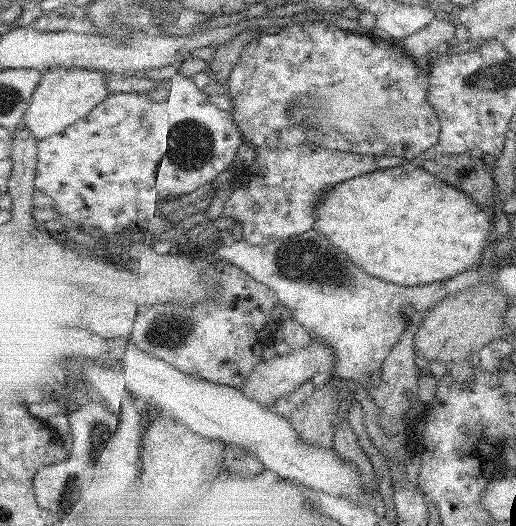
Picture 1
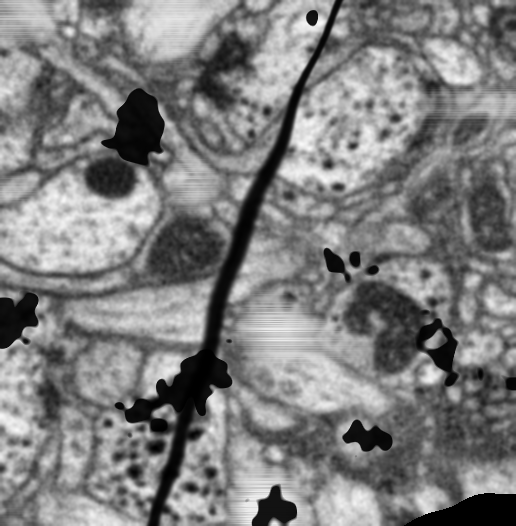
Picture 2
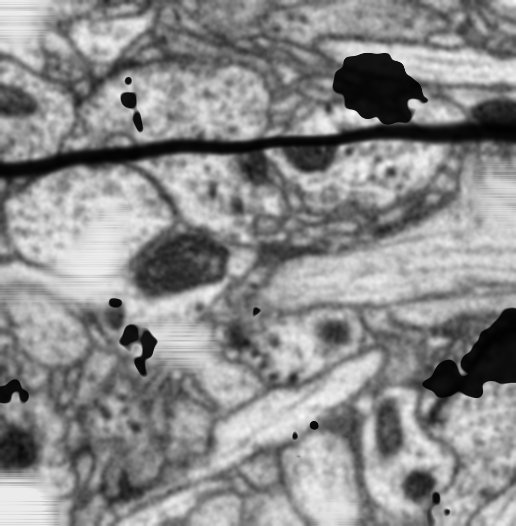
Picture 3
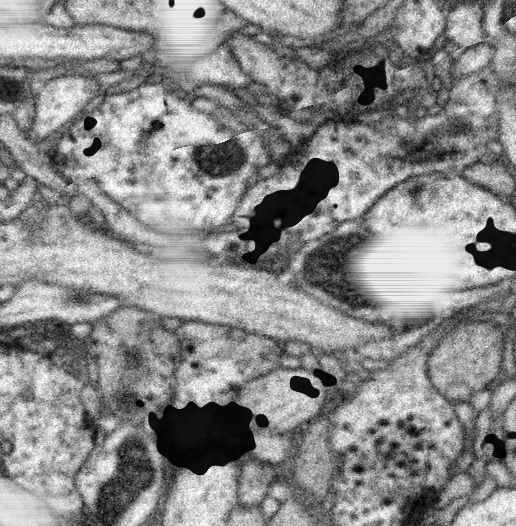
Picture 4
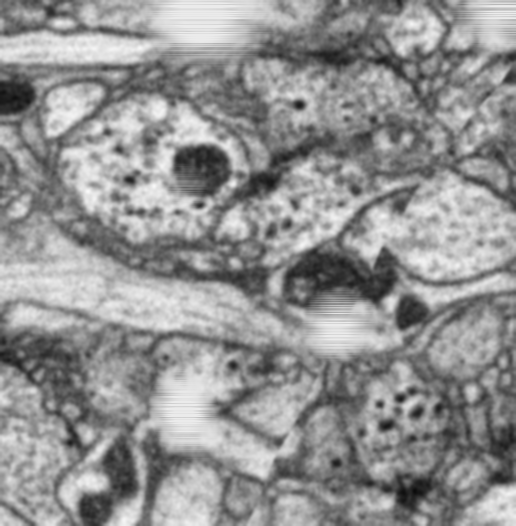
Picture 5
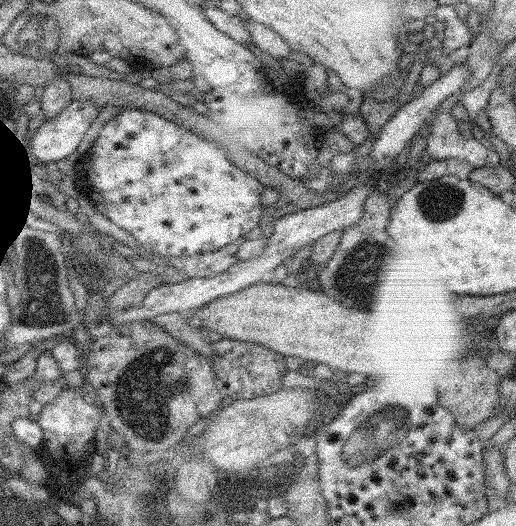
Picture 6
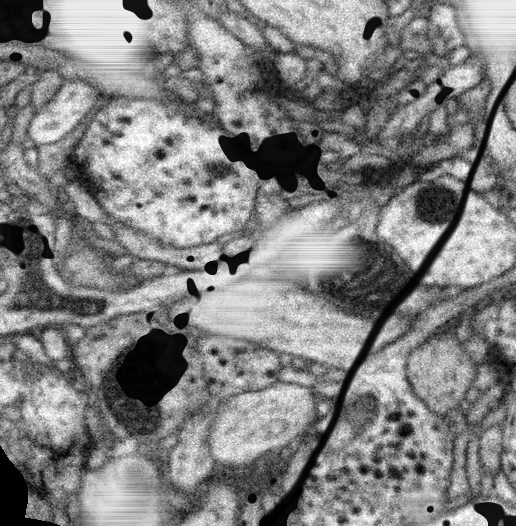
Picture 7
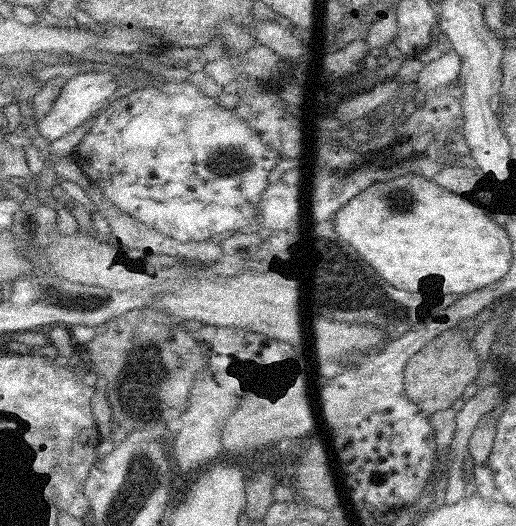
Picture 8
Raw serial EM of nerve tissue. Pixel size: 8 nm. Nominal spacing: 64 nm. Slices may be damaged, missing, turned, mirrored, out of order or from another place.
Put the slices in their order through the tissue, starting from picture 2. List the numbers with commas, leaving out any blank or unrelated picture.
2, 6, 7, 8, 4, 5, 3, 1

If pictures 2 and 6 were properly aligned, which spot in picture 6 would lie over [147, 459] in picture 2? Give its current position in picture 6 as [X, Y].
[430, 486]

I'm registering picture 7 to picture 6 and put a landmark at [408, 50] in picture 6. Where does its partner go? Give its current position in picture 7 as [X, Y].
[407, 49]

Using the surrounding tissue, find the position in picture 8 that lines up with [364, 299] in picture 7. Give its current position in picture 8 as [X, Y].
[329, 296]

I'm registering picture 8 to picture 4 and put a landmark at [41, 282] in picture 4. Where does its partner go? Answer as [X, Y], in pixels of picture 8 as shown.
[42, 285]

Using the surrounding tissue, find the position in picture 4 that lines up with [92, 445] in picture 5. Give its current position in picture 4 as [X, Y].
[107, 429]

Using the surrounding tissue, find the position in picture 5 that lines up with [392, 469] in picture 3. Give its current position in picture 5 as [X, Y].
[117, 489]

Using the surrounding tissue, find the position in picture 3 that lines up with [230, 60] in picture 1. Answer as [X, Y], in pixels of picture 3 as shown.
[273, 87]

